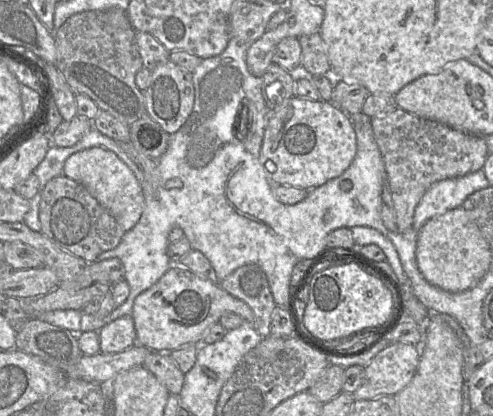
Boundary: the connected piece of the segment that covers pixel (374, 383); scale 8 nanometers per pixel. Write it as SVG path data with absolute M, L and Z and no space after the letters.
M389 344L365 366L363 383L353 392L355 400L396 395L414 377L419 360L415 345Z

